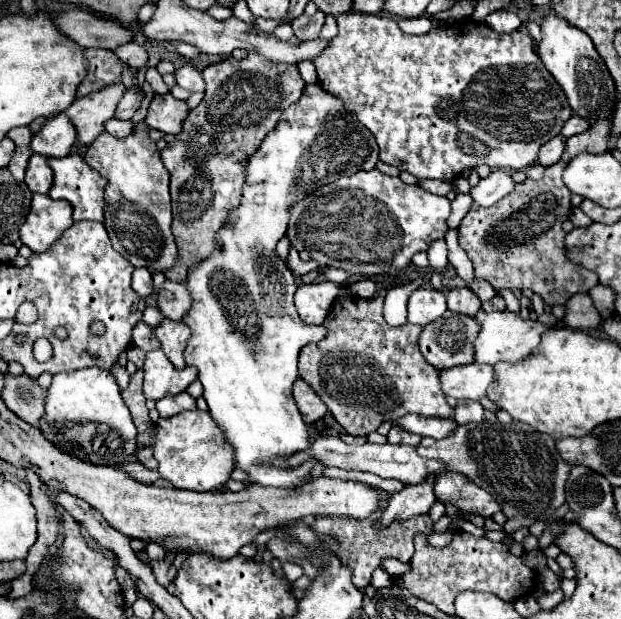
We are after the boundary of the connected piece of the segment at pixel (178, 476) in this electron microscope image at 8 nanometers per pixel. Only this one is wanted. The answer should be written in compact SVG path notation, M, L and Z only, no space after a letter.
M181 412L171 418L161 418L157 422L155 436L155 460L159 462L159 476L167 480L173 488L211 492L219 490L231 476L235 460L231 446L225 442L223 432L209 416L209 412Z

